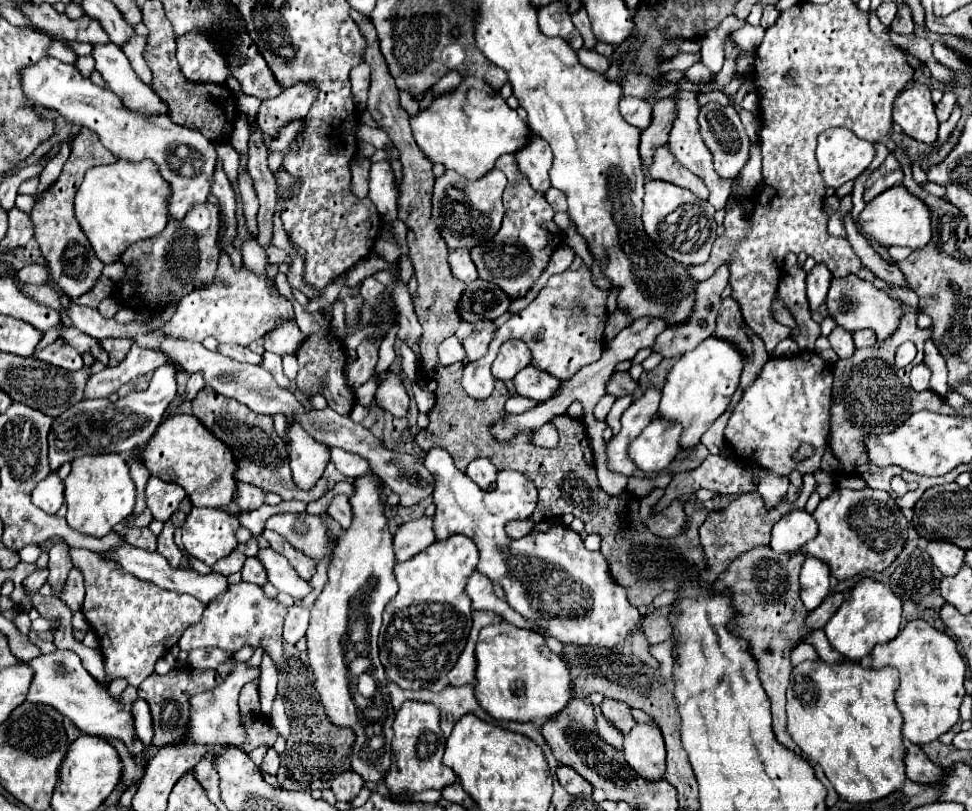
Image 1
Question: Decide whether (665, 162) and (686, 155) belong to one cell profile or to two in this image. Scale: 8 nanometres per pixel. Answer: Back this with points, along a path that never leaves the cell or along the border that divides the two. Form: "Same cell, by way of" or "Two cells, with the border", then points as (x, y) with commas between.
Two cells, with the border (667, 144), (675, 159), (685, 169), (703, 179), (710, 191), (708, 200)

